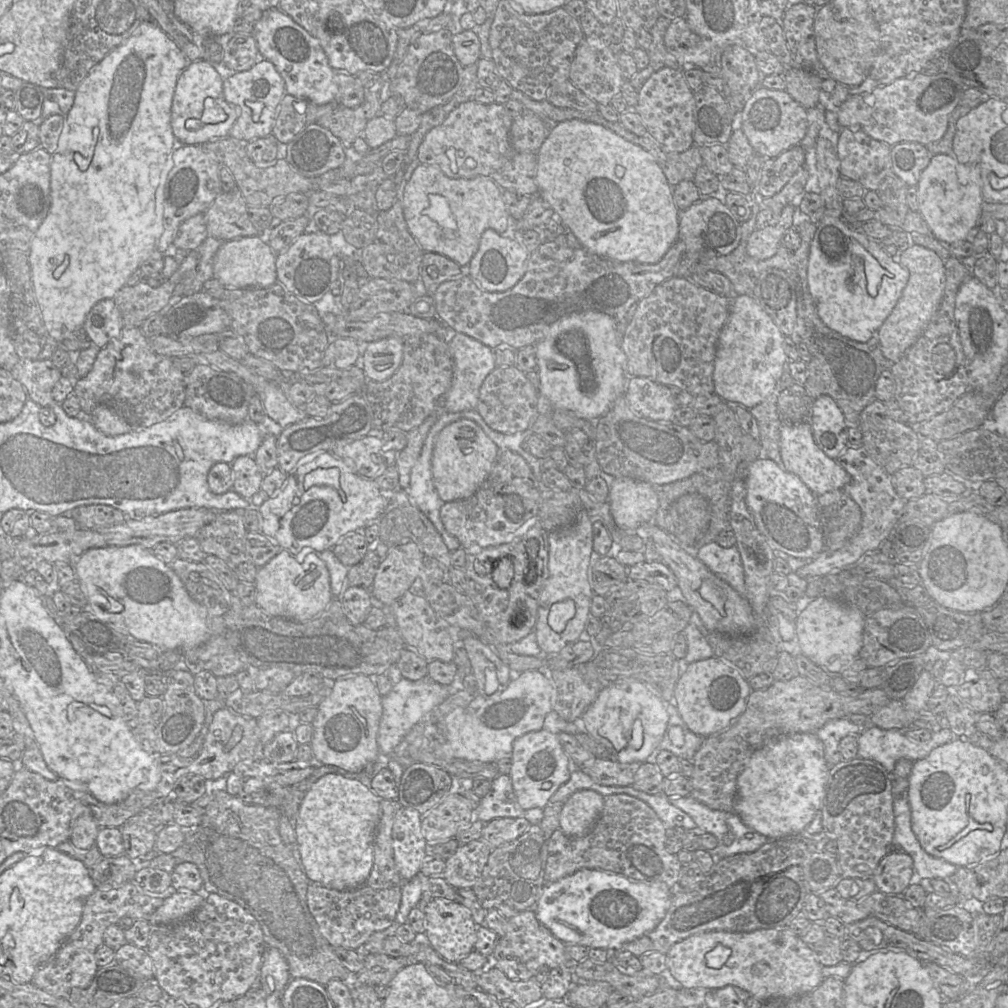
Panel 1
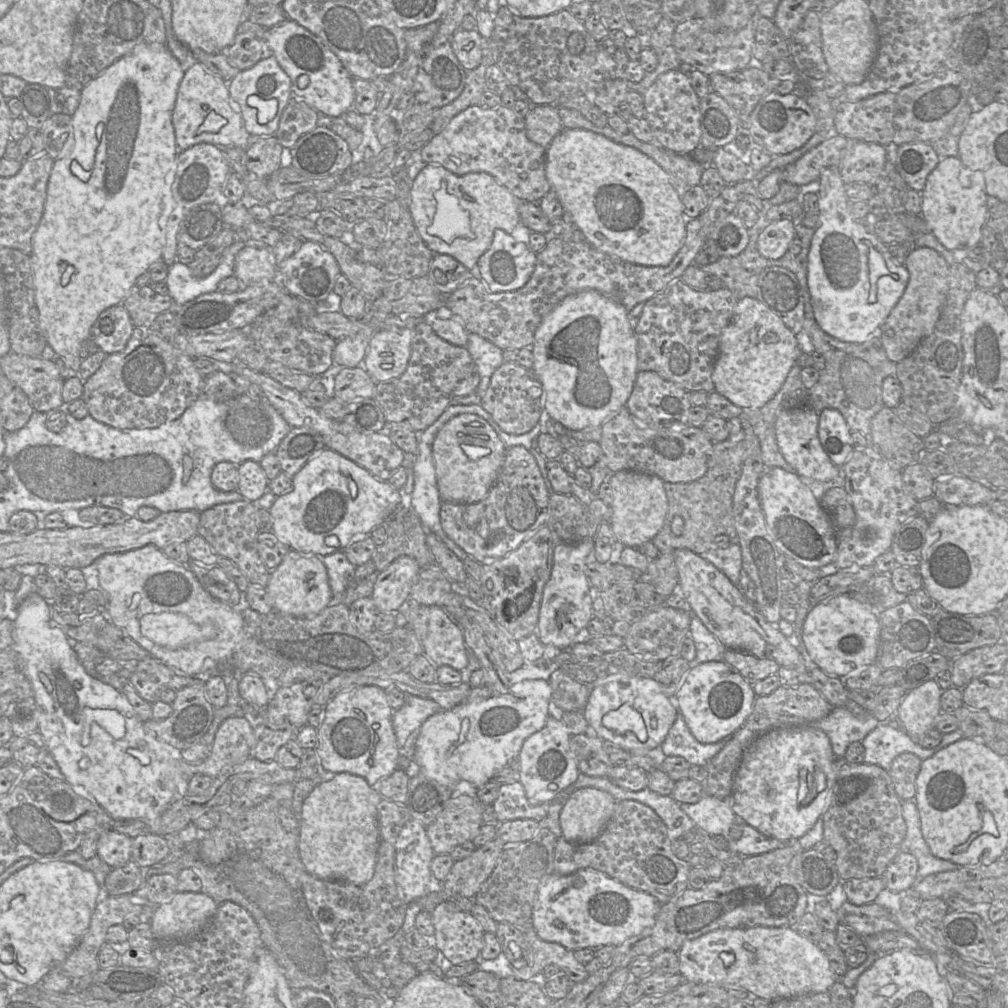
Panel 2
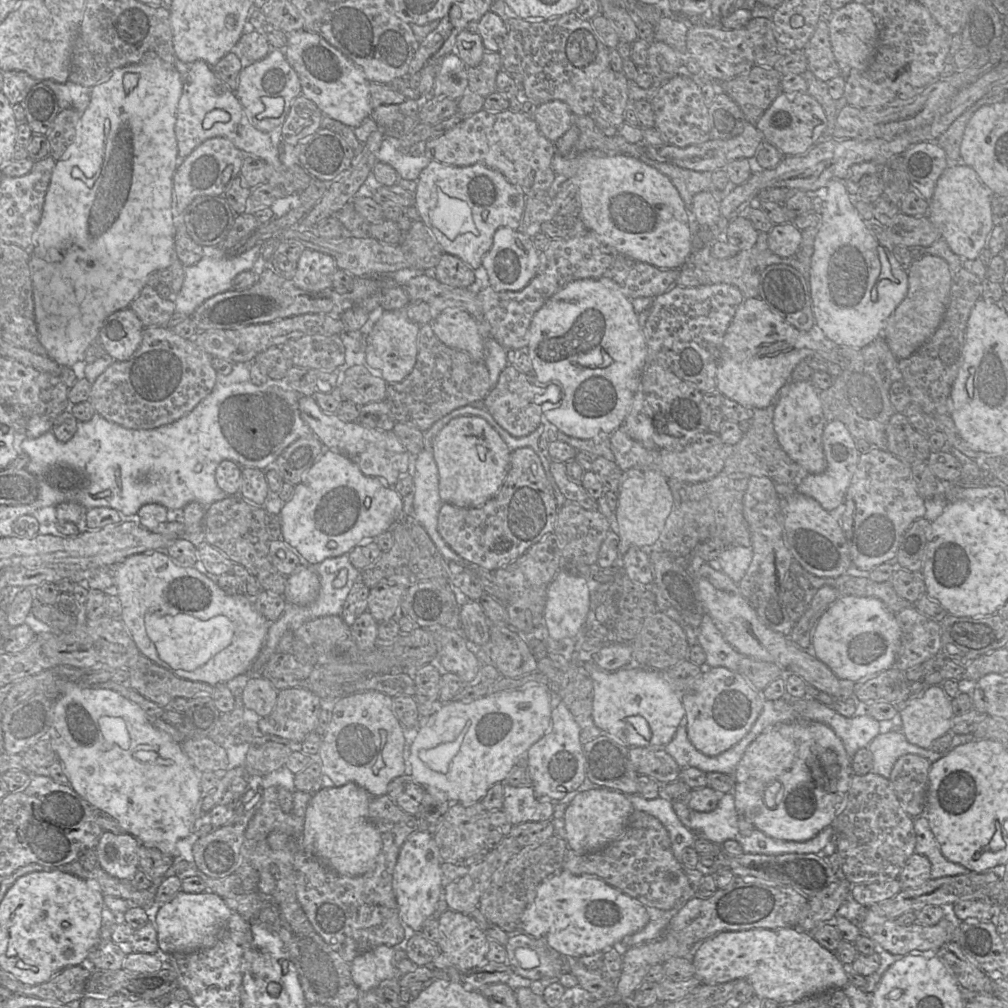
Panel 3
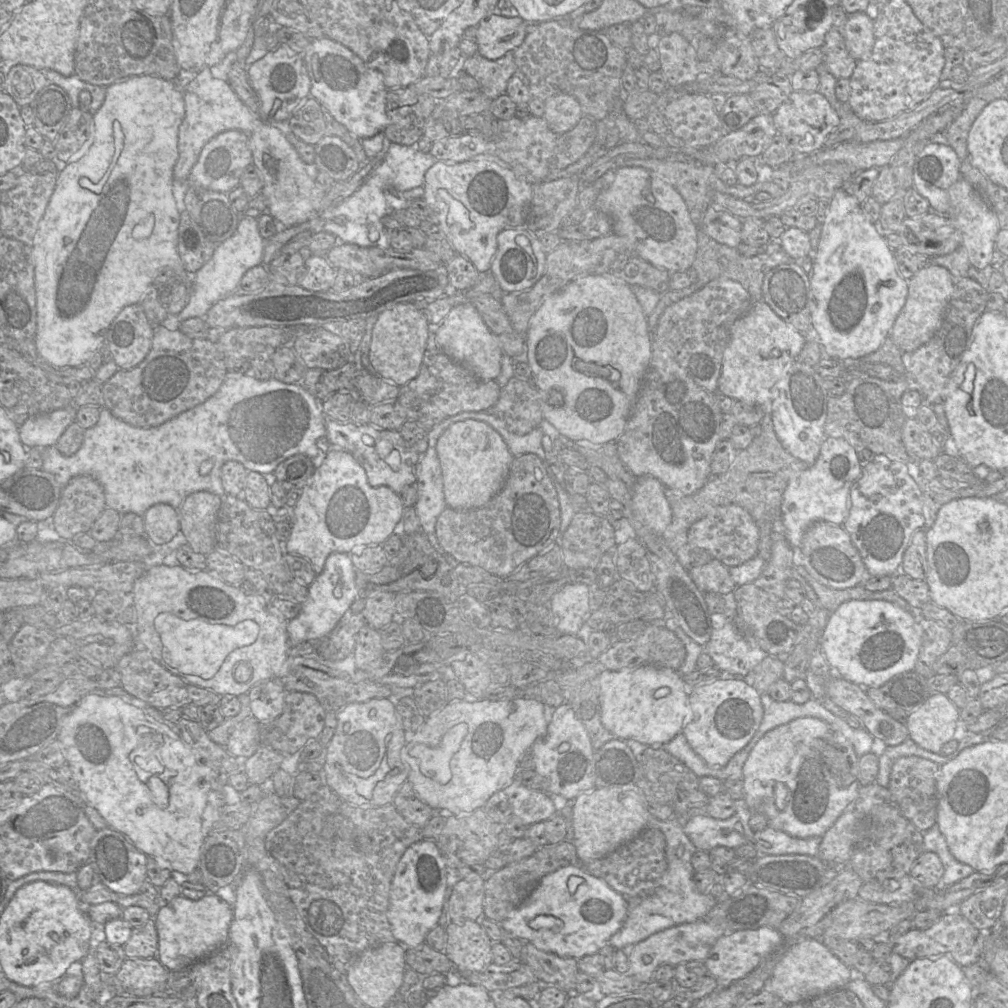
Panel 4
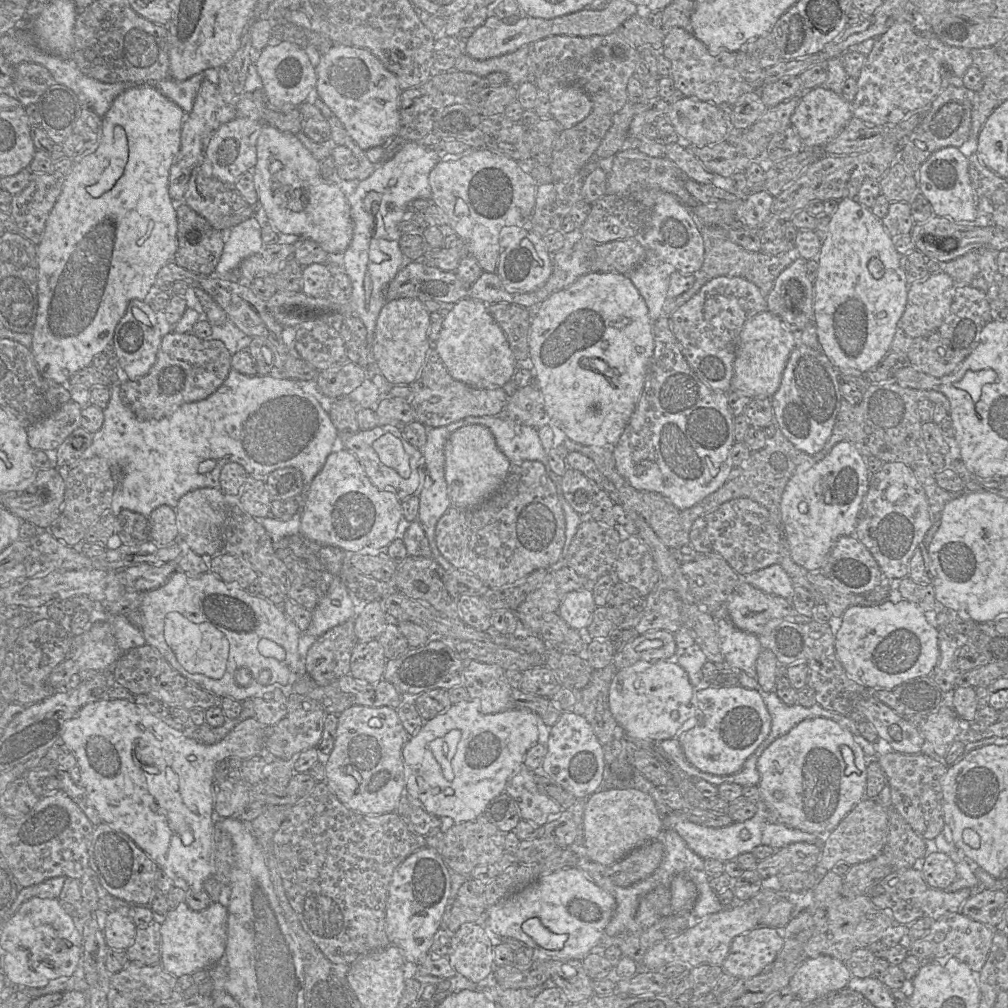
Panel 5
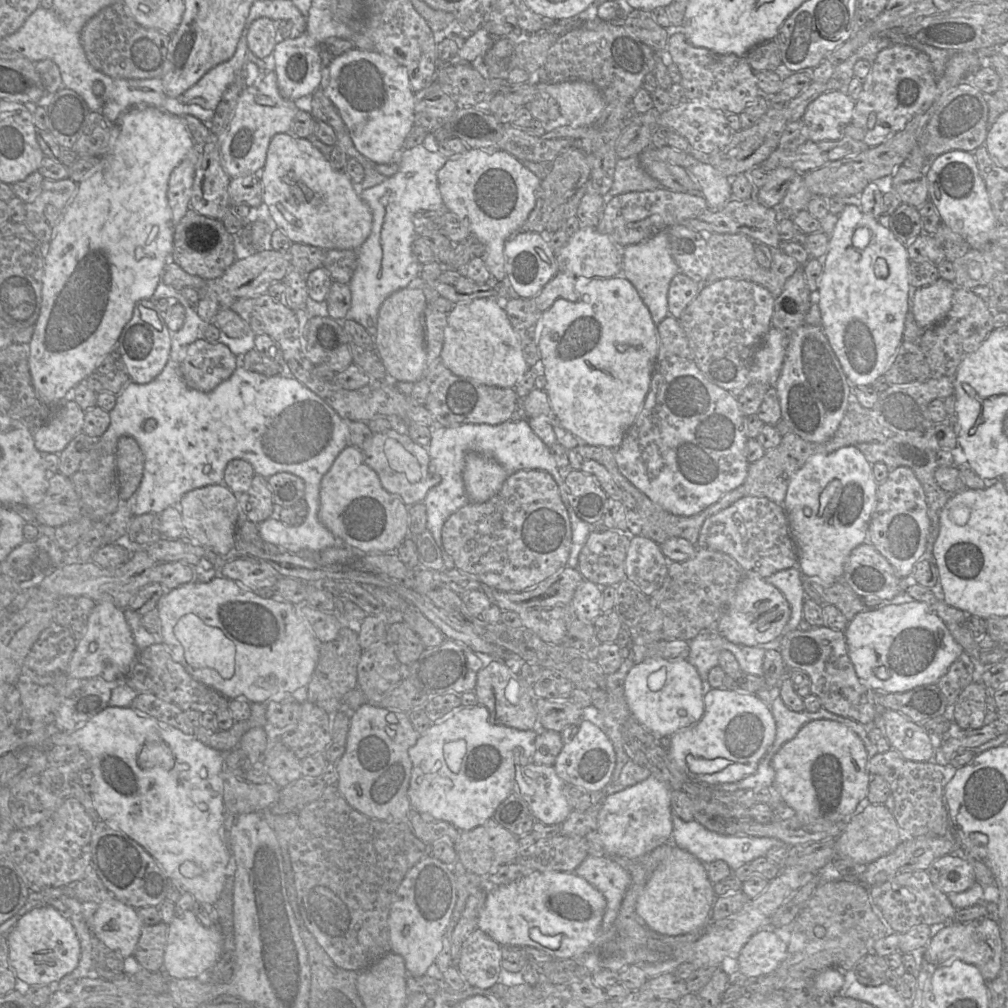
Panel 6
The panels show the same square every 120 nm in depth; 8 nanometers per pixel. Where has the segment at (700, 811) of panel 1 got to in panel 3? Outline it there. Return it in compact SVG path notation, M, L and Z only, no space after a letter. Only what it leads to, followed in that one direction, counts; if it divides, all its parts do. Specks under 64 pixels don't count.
M732 792L721 795L717 807L709 812L691 810L692 832L713 843L741 837L738 831L739 814Z

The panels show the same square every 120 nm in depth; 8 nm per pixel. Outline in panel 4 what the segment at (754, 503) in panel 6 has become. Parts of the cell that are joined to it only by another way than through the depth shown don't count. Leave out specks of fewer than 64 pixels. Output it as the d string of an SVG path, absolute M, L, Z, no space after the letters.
M730 504L719 506L709 515L695 522L688 531L688 545L691 548L703 548L721 561L726 567L740 565L758 553L759 529L743 507Z

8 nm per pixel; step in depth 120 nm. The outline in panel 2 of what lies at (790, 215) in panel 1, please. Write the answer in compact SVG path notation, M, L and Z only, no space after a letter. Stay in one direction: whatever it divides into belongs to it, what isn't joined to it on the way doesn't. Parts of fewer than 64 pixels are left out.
M782 219L770 222L757 240L759 253L768 259L779 259L789 250L796 237L795 221Z

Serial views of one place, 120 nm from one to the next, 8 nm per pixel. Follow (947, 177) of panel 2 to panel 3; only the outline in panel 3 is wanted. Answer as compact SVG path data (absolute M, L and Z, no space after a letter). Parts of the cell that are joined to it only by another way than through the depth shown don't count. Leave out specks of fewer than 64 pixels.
M963 162L949 164L936 183L927 215L938 229L941 238L962 259L978 258L987 246L988 238L995 225L992 195L975 170Z

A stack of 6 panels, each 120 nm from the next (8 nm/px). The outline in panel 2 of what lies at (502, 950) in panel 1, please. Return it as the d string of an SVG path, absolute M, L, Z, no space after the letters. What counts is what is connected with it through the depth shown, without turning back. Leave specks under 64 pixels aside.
M531 923L527 927L517 928L524 934L526 950L522 952L523 958L511 964L514 978L528 981L540 972L543 973L544 968L549 965L559 966L572 983L588 978L585 965L575 958L573 951L558 943L542 940Z

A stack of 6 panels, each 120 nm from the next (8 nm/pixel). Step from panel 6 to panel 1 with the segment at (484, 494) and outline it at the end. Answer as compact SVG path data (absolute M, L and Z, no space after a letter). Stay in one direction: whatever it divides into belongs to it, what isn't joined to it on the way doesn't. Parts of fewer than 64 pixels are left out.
M467 419L455 421L438 434L432 453L432 475L439 497L453 502L471 497L489 476L500 453L480 426Z

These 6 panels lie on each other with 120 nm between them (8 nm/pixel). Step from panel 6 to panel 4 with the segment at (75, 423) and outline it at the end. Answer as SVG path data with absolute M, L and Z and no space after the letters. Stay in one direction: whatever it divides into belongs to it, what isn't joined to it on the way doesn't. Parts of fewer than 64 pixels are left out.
M70 404L27 419L18 427L19 439L25 447L55 446L65 429L75 421L77 407Z

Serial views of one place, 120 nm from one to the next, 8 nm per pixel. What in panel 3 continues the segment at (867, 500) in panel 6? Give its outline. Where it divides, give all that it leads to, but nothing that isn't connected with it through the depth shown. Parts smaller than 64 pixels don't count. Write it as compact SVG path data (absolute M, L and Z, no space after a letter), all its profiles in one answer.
M838 420L826 423L822 434L822 445L827 462L825 471L821 474L807 474L795 485L795 491L815 499L830 512L844 502L860 453L856 447L856 439L850 434L845 424Z

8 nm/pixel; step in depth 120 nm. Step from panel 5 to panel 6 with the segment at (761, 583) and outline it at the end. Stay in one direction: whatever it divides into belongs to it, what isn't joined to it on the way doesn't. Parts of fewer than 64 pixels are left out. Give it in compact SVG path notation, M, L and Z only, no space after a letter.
M798 566L778 571L765 580L780 590L789 603L791 614L784 633L798 629L803 619L803 603L806 598L803 575Z

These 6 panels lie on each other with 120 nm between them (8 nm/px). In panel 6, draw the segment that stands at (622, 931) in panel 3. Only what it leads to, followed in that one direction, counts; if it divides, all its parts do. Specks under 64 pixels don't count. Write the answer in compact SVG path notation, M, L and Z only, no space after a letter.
M535 871L505 885L490 887L478 928L501 946L533 947L554 959L582 954L601 933L604 896L574 872Z

